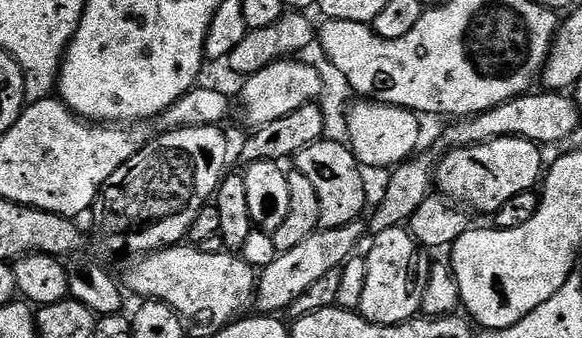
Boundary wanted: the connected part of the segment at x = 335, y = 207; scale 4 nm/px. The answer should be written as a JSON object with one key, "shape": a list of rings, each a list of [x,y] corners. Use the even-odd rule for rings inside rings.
{"shape":[[[323,138],[312,142],[312,146],[304,146],[292,157],[293,167],[304,178],[309,178],[316,194],[320,198],[319,228],[339,228],[348,226],[359,219],[367,211],[366,180],[362,177],[363,165],[358,163],[354,153],[345,143],[338,140]],[[366,208],[366,209],[365,209]]]}

